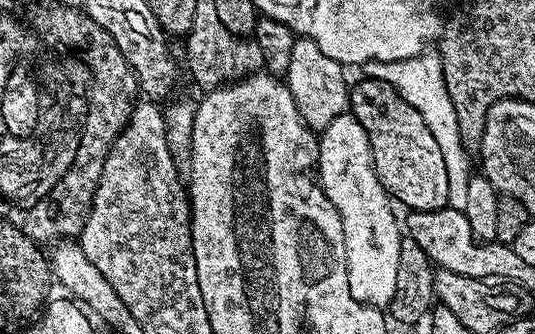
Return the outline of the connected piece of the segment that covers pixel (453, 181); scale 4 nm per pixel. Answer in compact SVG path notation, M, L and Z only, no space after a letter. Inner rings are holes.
M424 52L413 59L396 60L395 62L383 63L378 60L369 60L361 66L364 77L372 80L387 81L400 96L407 101L427 123L439 150L443 153L444 166L447 167L447 206L464 211L467 206L467 182L471 175L469 169L468 151L463 148L461 137L458 134L458 116L451 106L451 100L447 95L445 79L442 76L441 58L438 53Z

